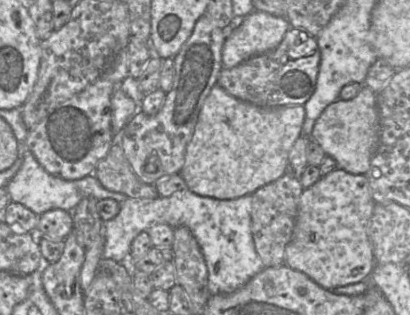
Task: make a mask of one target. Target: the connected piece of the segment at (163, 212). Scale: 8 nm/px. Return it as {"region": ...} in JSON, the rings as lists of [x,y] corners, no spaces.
{"region":[[[187,188],[169,197],[128,197],[120,204],[118,215],[105,222],[104,259],[126,263],[131,244],[138,234],[156,224],[167,224],[172,228],[186,226],[196,238],[208,269],[208,289],[211,295],[236,291],[265,267],[255,250],[251,231],[251,195],[219,200],[197,195]]]}

